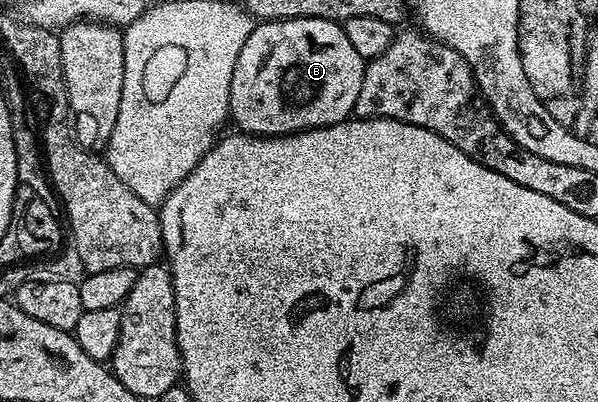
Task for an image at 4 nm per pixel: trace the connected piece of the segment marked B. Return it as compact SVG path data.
M285 18L279 22L259 21L255 25L252 36L244 40L244 48L240 48L240 56L236 60L236 68L232 72L232 88L230 89L229 117L235 122L237 129L244 134L259 136L273 136L275 134L294 134L298 130L319 130L322 126L331 126L337 122L344 122L354 113L356 96L360 96L360 83L364 80L367 59L361 58L352 48L345 29L339 23L323 18Z

